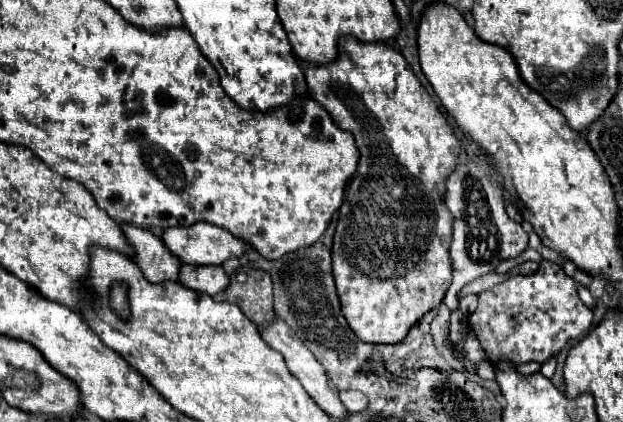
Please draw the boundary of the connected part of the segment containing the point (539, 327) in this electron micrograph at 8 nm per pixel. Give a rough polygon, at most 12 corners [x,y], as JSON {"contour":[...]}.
{"contour":[[542,261],[478,295],[470,363],[544,363],[592,309]]}

